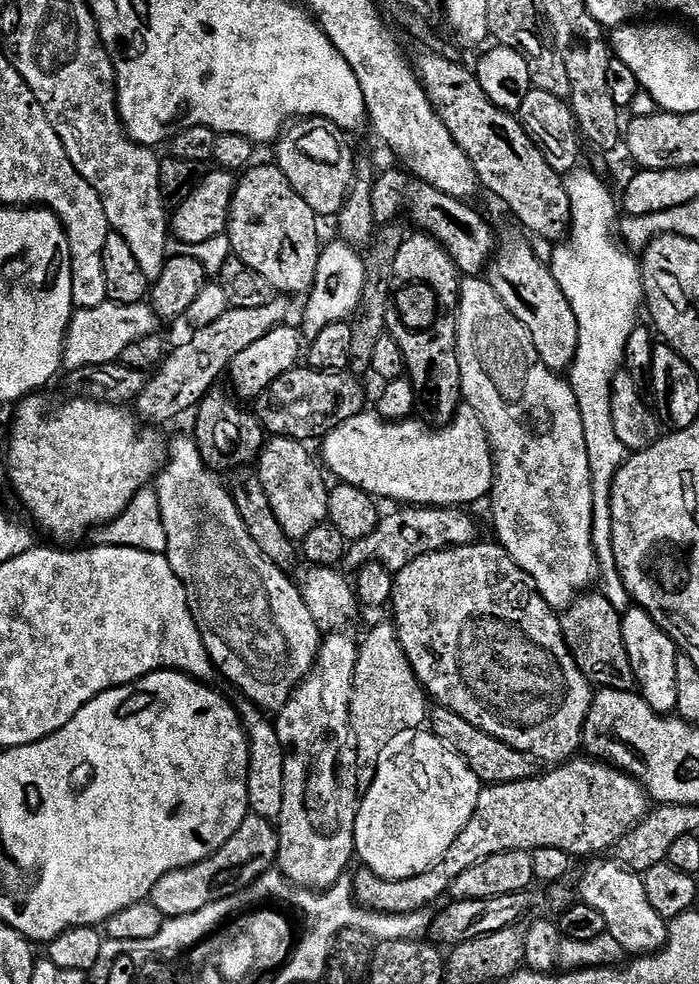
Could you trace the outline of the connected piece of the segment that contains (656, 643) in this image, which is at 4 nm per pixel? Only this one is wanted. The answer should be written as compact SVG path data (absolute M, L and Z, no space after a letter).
M635 606L629 607L629 612L626 611L622 616L622 638L626 642L626 654L630 656L630 666L634 670L634 674L636 675L636 682L638 685L639 695L644 697L645 702L650 705L654 709L654 711L659 712L661 714L672 714L676 712L676 703L678 702L678 682L676 681L676 658L678 655L678 649L676 647L675 642L673 642L668 635L664 633L663 630L655 623L653 620L644 613L643 608L637 608Z

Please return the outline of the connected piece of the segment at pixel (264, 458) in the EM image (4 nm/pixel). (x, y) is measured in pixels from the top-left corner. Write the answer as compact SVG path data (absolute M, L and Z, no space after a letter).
M272 436L260 449L258 457L258 471L262 490L266 492L266 498L270 500L270 509L273 511L274 518L278 520L278 525L293 542L304 540L306 534L310 534L310 530L314 530L314 526L328 520L328 493L330 488L329 485L324 485L325 473L322 471L318 460L318 465L316 465L316 460L308 453L308 448L307 443L292 440L288 436Z

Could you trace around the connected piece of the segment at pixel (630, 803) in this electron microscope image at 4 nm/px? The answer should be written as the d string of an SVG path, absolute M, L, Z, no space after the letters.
M573 758L559 766L553 767L549 776L533 775L531 780L519 780L509 784L494 784L480 789L478 806L458 834L458 838L446 850L442 859L436 861L426 872L419 872L405 880L387 880L378 874L360 870L354 876L355 900L361 908L374 912L402 914L427 909L443 892L447 893L452 884L470 866L482 862L499 852L531 852L534 848L551 846L553 850L567 852L569 857L592 856L606 848L613 849L620 837L644 819L650 811L650 797L642 785L631 776L603 763L595 758Z

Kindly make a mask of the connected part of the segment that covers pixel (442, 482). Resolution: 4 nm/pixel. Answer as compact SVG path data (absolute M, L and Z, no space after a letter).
M467 402L461 403L456 409L456 415L447 421L436 433L432 433L424 424L419 424L416 418L403 422L385 422L379 415L361 414L346 422L336 425L333 432L323 437L324 460L328 463L327 471L337 477L337 481L361 488L373 498L381 501L400 500L404 506L472 506L475 500L480 500L492 491L494 461L492 446L484 432L478 414Z

